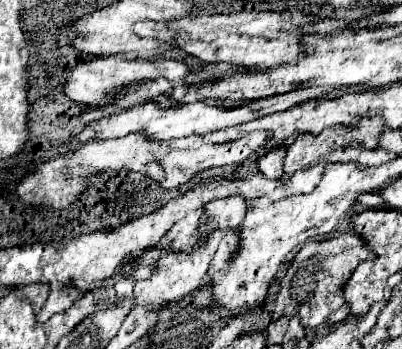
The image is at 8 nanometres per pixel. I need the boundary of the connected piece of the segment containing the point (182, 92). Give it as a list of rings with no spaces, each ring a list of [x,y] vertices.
[[[105,57],[105,59],[95,59],[95,61],[81,61],[79,65],[75,65],[67,77],[63,91],[75,103],[93,105],[93,103],[97,103],[97,99],[101,99],[101,95],[105,95],[105,91],[113,91],[113,87],[125,87],[131,81],[137,83],[137,79],[153,79],[153,77],[169,79],[173,83],[173,87],[177,87],[177,91],[173,91],[173,99],[177,99],[177,103],[181,103],[189,95],[189,89],[185,89],[185,83],[189,83],[193,87],[205,75],[203,75],[203,71],[189,73],[183,63],[173,61],[173,59],[143,61],[143,59],[125,59],[125,57]]]

